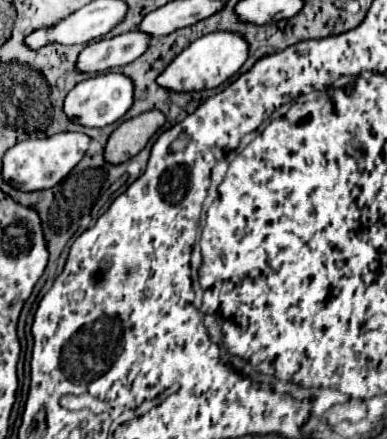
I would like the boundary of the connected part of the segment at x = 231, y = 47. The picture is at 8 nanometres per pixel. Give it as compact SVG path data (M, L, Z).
M214 31L208 33L196 43L188 45L166 69L160 79L156 79L162 87L174 89L174 91L200 91L200 89L214 89L222 85L226 79L238 73L238 69L248 59L248 41L242 33L232 31Z

